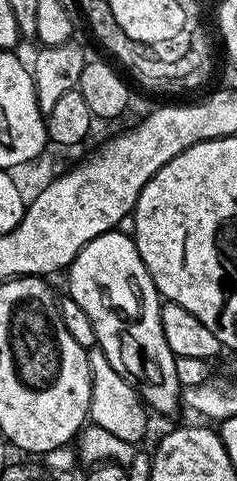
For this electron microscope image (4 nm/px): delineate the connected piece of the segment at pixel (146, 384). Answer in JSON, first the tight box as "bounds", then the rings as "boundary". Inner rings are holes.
{"bounds":[65,231,181,415],"boundary":[[[106,231],[101,237],[89,241],[81,253],[71,262],[65,278],[71,286],[69,296],[88,314],[96,333],[97,346],[101,348],[113,369],[134,387],[139,398],[152,412],[160,411],[163,415],[171,415],[181,407],[181,384],[179,385],[179,367],[177,357],[169,349],[169,341],[165,341],[165,333],[161,333],[161,296],[155,290],[151,274],[145,269],[145,261],[141,261],[141,253],[137,249],[134,238],[124,235],[122,231]]]}

